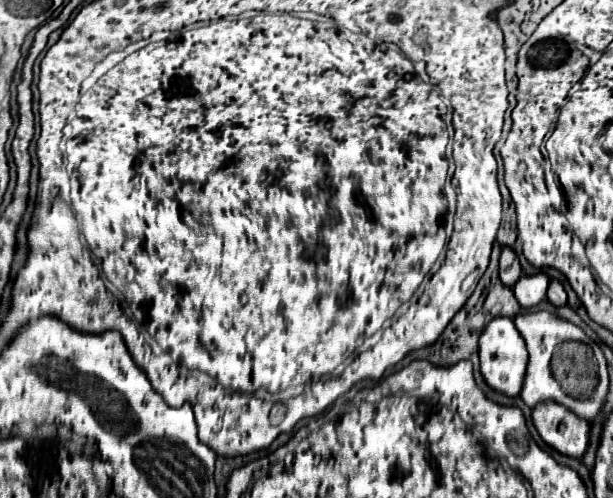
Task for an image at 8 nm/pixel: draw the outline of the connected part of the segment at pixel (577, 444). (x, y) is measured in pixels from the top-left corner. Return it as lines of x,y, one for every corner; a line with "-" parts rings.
540,402
532,408
532,424
540,438
560,454
582,458
588,448
588,422
558,402

